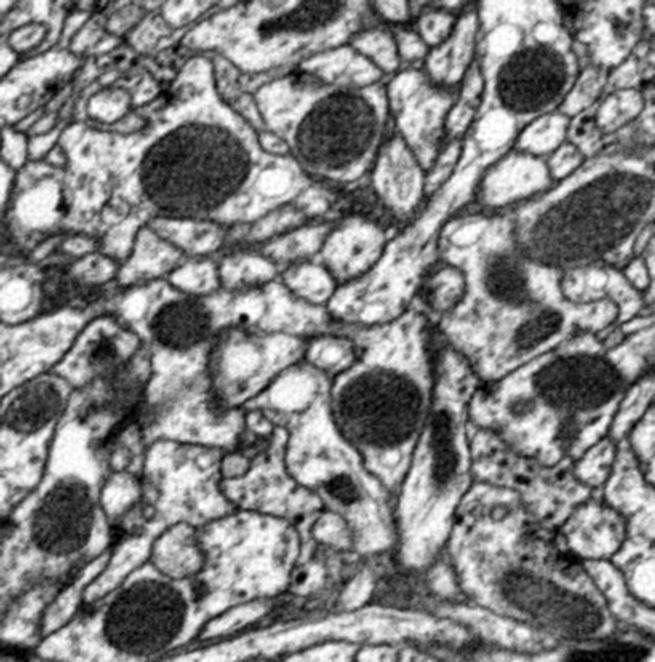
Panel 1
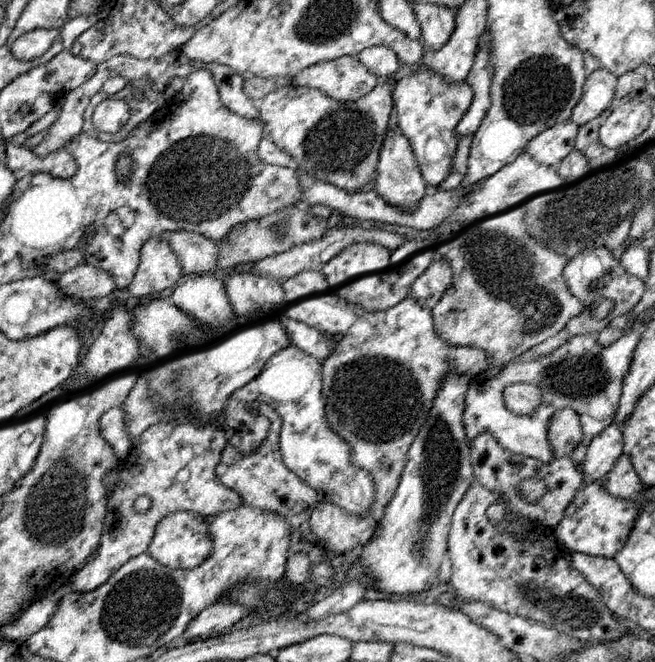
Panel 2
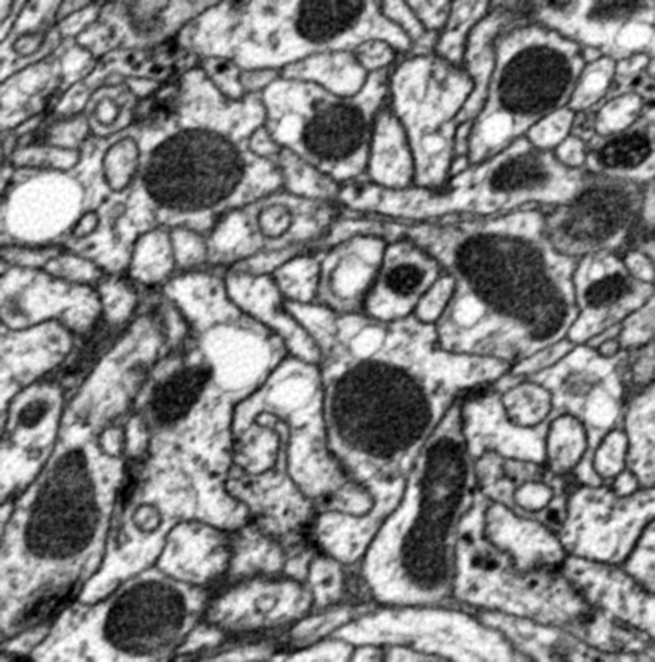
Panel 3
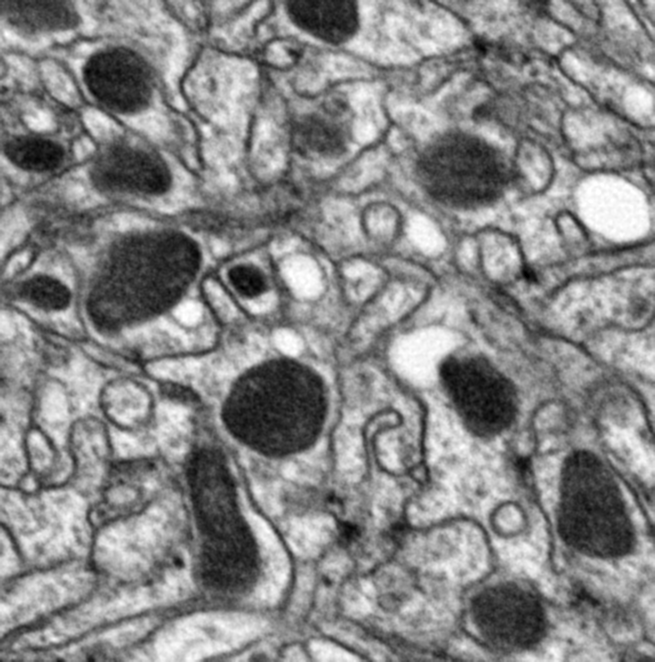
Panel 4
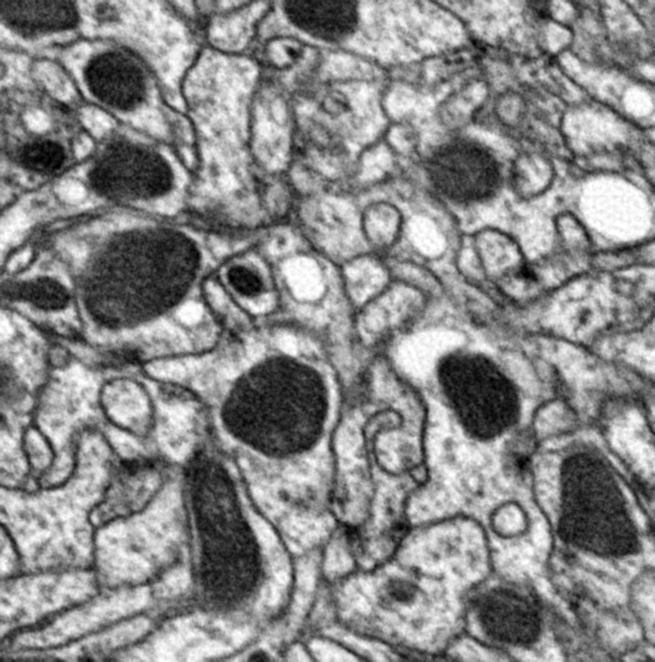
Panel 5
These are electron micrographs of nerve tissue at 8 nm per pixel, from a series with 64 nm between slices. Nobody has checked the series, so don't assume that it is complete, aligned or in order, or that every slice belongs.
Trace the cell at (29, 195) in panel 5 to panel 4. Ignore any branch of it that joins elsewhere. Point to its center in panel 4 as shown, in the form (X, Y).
(130, 172)

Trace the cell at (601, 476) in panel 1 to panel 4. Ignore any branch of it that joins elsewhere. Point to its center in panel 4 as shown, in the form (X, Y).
(41, 458)

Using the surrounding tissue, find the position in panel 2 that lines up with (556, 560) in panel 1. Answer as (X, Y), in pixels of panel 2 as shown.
(554, 556)

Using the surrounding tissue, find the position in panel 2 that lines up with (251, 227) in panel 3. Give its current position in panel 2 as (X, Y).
(255, 237)

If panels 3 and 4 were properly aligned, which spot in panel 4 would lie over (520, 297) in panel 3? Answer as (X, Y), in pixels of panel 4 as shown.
(134, 297)

